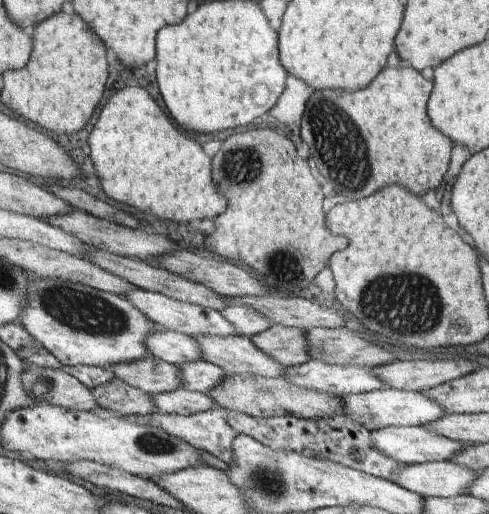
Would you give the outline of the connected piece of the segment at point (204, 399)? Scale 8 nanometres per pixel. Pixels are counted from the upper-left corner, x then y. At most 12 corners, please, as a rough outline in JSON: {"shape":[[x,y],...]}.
{"shape":[[184,388],[152,395],[156,412],[193,415],[213,398]]}

